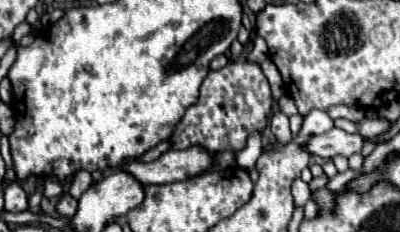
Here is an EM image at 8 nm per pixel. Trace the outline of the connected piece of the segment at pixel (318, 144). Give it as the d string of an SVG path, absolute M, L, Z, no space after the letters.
M332 128L326 134L318 134L318 136L310 136L310 140L306 142L304 150L308 154L316 154L324 160L332 160L334 156L350 156L354 152L360 152L364 144L364 138L360 134L346 134L340 128Z

